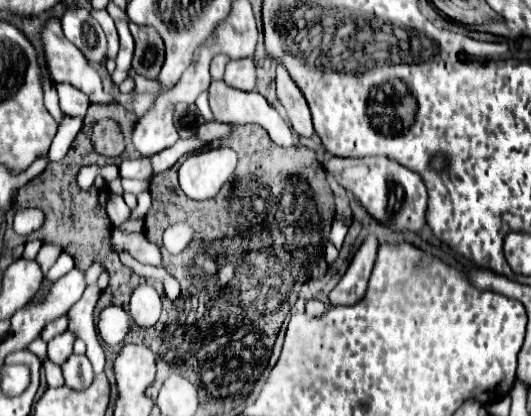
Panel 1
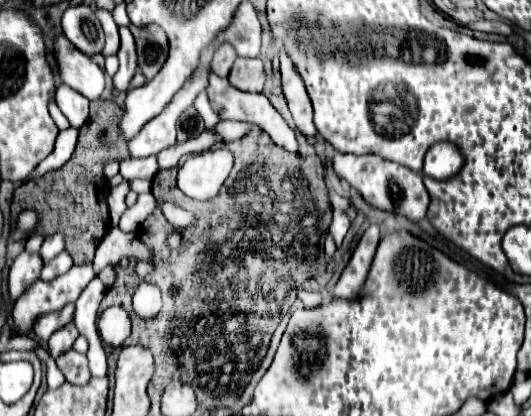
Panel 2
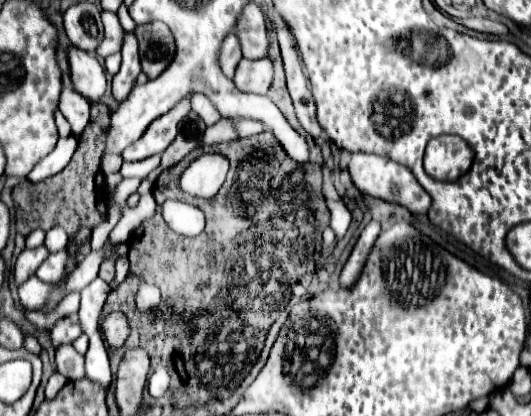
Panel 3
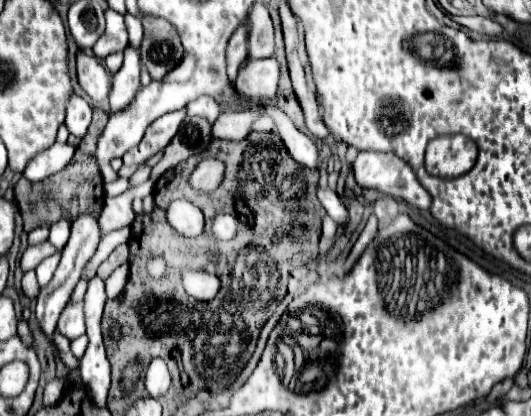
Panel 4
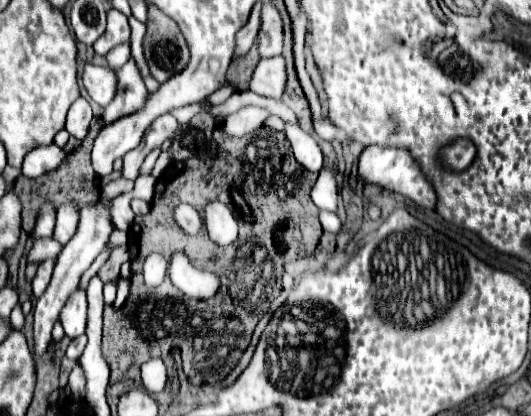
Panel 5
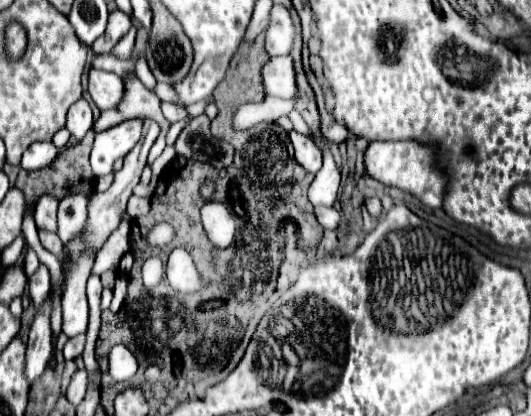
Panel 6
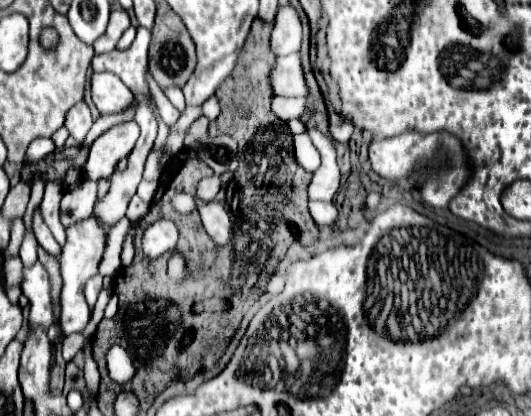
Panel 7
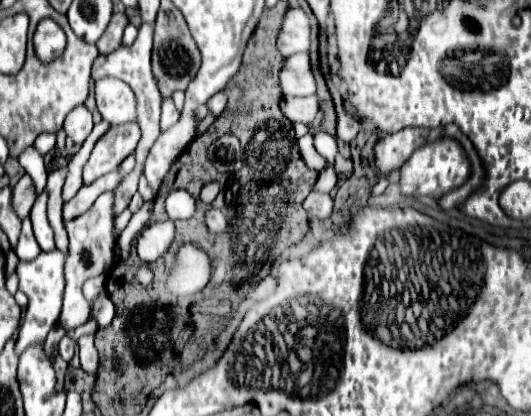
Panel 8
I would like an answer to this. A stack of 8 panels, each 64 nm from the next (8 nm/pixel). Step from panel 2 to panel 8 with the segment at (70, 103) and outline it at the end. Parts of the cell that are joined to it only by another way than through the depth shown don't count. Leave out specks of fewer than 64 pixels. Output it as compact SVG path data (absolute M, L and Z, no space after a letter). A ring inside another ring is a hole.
M84 104L76 106L76 110L72 110L66 116L64 130L66 130L68 138L72 138L76 144L82 144L86 140L86 136L92 132L92 114L88 112L88 108Z

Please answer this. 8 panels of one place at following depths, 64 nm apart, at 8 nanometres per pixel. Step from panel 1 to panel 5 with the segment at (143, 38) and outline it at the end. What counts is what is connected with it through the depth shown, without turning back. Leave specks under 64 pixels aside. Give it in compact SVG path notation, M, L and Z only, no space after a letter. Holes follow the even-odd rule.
M152 6L148 8L144 58L150 74L158 82L166 82L170 76L182 72L188 64L188 46L178 24Z

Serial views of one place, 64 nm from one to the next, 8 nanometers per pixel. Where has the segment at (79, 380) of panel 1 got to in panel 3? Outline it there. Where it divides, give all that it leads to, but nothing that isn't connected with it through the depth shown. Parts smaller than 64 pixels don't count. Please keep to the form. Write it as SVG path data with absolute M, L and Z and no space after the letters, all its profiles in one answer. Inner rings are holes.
M64 344L56 350L56 370L66 376L70 382L82 380L84 376L84 356L78 354L70 344Z

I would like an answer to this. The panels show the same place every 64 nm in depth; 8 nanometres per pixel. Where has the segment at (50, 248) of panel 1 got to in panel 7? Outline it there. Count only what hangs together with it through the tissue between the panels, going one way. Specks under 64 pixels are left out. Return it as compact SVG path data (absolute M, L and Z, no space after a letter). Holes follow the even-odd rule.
M84 180L74 190L66 192L60 204L60 222L64 228L86 220L92 214L92 204L96 202L96 182Z

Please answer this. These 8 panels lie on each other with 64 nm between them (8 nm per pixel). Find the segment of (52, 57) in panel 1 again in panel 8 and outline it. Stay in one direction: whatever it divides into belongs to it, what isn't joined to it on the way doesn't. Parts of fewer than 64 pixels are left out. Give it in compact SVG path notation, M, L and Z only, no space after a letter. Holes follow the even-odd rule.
M100 78L94 86L96 106L112 126L136 122L136 96L128 84L116 78Z

